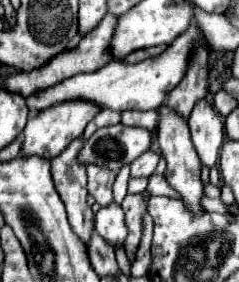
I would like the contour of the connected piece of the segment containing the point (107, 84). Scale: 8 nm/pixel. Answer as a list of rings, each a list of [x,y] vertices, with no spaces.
[[[195,24],[189,26],[187,32],[183,32],[175,42],[169,44],[169,48],[155,56],[147,58],[143,62],[135,64],[125,64],[119,60],[111,60],[103,68],[91,74],[75,74],[73,78],[67,78],[65,82],[59,82],[51,88],[45,88],[43,92],[35,92],[33,96],[27,96],[27,108],[29,112],[41,112],[49,106],[61,104],[61,102],[71,102],[71,100],[85,100],[91,104],[97,104],[99,108],[109,108],[109,110],[157,110],[165,100],[167,94],[181,82],[187,70],[187,62],[195,50],[195,42],[201,40],[201,32]]]

